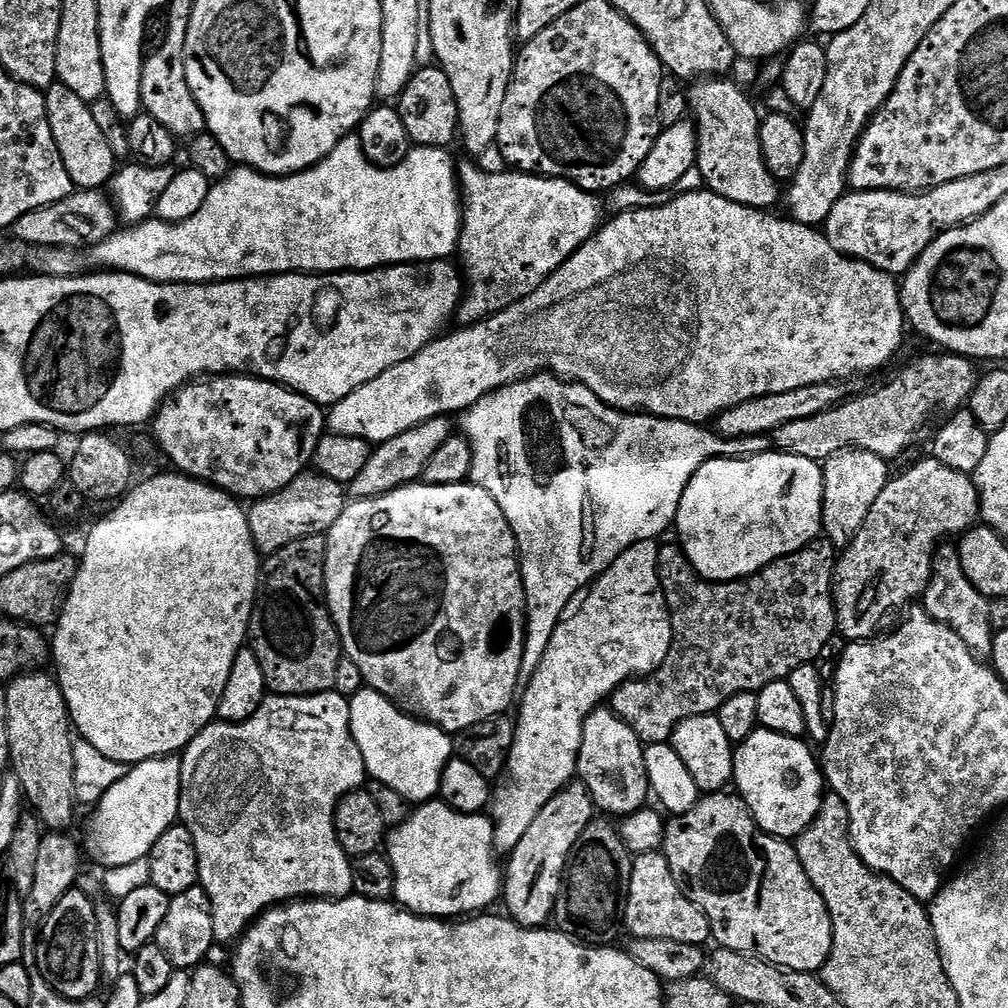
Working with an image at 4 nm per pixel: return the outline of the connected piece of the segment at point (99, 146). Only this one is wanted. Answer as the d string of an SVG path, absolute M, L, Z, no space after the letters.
M59 82L47 88L44 101L58 154L62 154L62 166L66 166L66 174L70 174L73 185L80 190L100 190L111 185L112 178L118 171L116 152L112 149L103 126L96 121L96 116L92 113L93 105L78 98L78 94L70 90L70 86Z

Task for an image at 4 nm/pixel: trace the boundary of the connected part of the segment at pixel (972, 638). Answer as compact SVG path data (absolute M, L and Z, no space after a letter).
M944 542L936 549L932 559L932 577L928 583L927 590L922 597L923 611L927 612L930 618L934 618L940 624L944 624L966 642L966 646L977 658L988 658L992 655L992 608L987 596L978 594L966 578L966 570L962 570L960 561L960 549L955 543Z

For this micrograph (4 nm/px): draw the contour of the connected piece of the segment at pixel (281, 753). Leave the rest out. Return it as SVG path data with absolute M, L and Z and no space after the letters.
M336 691L319 692L313 696L277 696L265 695L260 709L245 724L225 724L213 722L198 733L180 756L180 814L183 827L190 830L194 838L194 846L198 854L198 870L200 871L199 887L210 898L212 917L214 918L214 938L216 944L231 945L239 941L248 931L249 924L256 917L267 912L269 908L283 906L305 898L322 900L345 900L353 895L352 860L344 853L338 842L334 818L338 802L347 792L355 792L365 787L366 769L364 759L352 737L350 726L349 699Z

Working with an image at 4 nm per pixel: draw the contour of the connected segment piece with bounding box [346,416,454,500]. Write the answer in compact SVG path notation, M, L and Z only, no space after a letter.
M448 416L430 418L425 424L412 428L406 434L398 434L398 438L390 438L385 444L375 445L369 462L352 483L347 485L347 495L352 500L373 500L390 494L405 484L417 483L423 477L430 458L434 458L436 451L453 436L454 428L450 421Z

